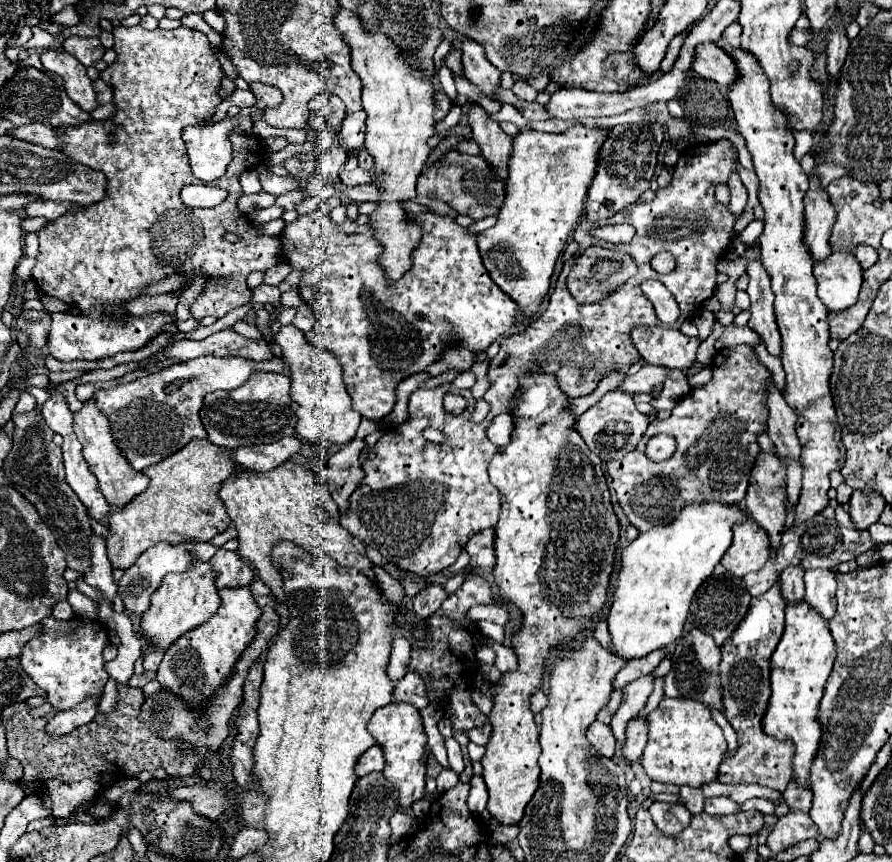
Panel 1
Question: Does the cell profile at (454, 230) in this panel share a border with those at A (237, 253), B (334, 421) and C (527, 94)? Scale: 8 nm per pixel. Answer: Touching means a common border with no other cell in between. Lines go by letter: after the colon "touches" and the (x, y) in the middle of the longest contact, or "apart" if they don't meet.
A: touches (281, 247)
B: touches (341, 372)
C: apart

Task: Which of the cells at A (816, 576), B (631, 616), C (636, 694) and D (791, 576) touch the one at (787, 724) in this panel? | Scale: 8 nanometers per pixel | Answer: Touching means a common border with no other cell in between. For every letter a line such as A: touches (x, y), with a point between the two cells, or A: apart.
A: touches (815, 611)
B: apart
C: apart
D: touches (795, 603)

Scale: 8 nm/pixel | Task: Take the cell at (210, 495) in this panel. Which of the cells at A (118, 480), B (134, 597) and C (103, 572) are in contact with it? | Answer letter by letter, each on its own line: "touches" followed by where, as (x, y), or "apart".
A: touches (139, 493)
B: touches (166, 543)
C: touches (107, 555)

